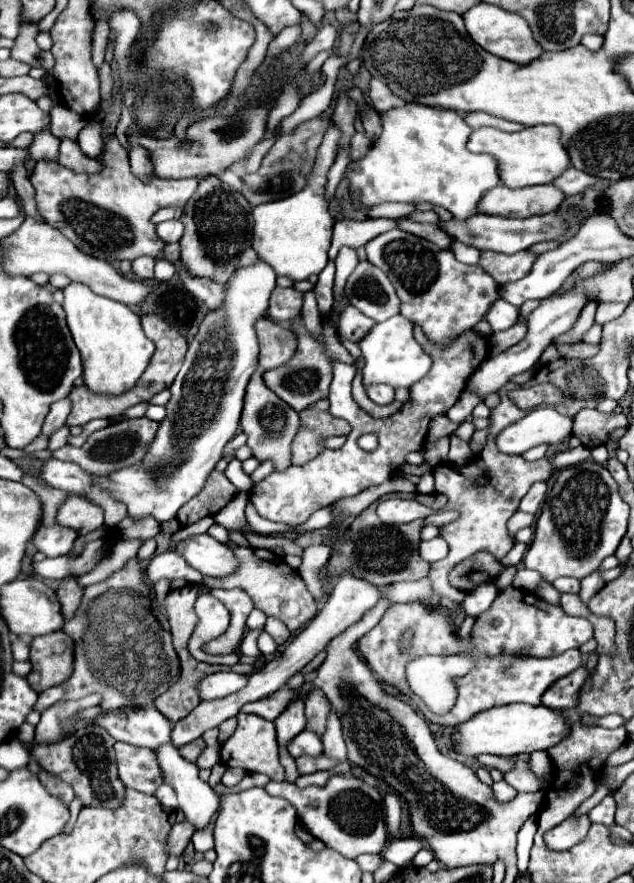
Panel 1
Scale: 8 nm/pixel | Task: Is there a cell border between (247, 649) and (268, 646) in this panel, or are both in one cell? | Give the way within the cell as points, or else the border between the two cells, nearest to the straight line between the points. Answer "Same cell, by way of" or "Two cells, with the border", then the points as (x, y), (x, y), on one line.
Two cells, with the border (261, 658), (260, 651), (257, 645), (257, 639), (259, 638), (259, 635), (262, 633), (262, 630)

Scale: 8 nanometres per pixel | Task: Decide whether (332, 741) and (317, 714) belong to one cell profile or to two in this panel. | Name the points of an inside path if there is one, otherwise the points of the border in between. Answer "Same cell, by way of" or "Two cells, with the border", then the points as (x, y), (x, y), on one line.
Two cells, with the border (321, 738), (325, 734), (326, 722), (329, 718), (329, 713), (332, 710)

